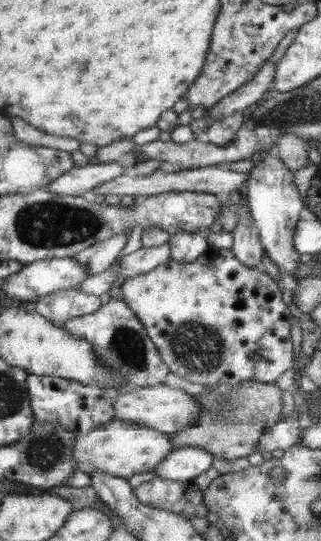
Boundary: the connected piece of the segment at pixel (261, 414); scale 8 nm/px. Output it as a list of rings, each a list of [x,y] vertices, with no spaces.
[[[255,380],[239,382],[239,386],[219,384],[205,386],[205,392],[195,394],[195,401],[201,405],[197,424],[187,430],[171,433],[173,448],[203,447],[215,458],[232,460],[249,456],[257,448],[257,440],[268,426],[277,423],[281,414],[281,394],[276,384],[261,384]]]

